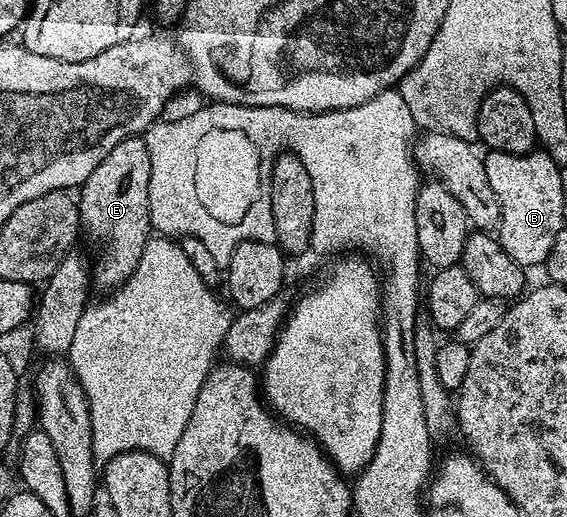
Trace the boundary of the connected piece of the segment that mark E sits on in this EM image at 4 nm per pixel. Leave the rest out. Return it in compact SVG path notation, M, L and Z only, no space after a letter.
M143 136L127 137L114 147L94 171L85 179L78 189L80 206L80 224L85 234L89 233L103 252L96 261L96 269L91 270L95 288L115 291L134 275L138 263L142 259L142 251L146 251L146 243L153 236L152 220L150 219L150 151L146 147Z

